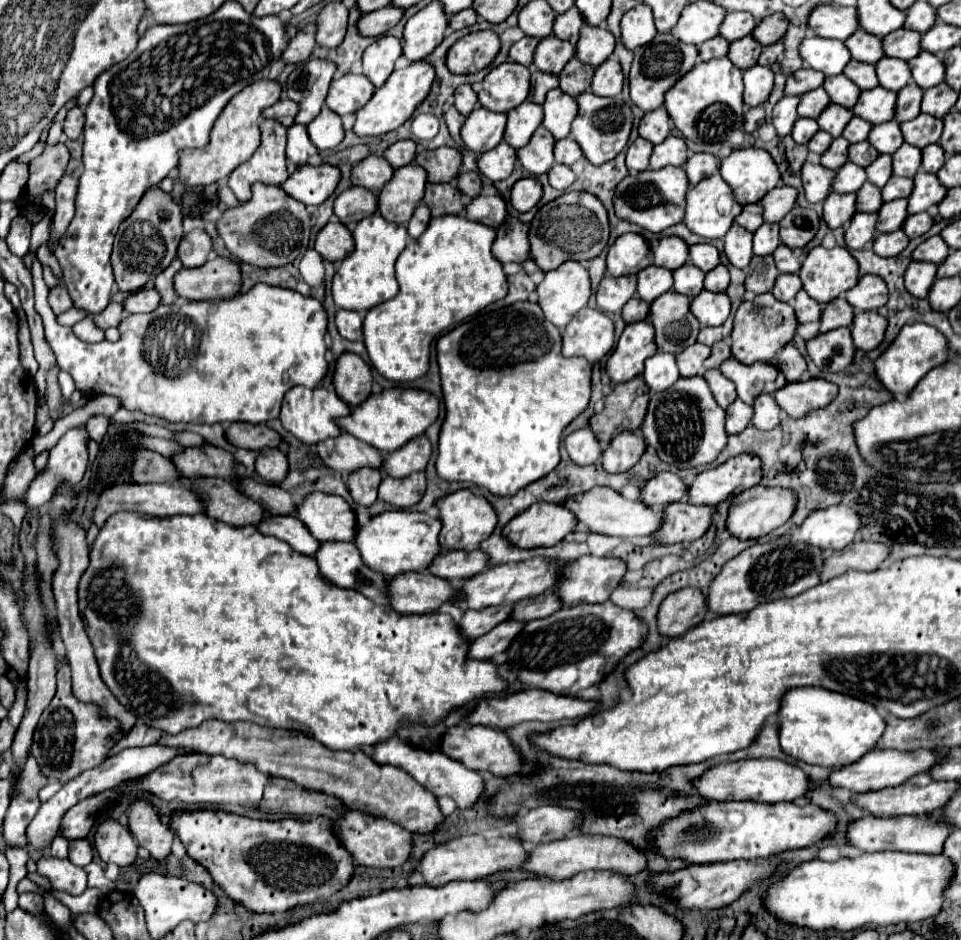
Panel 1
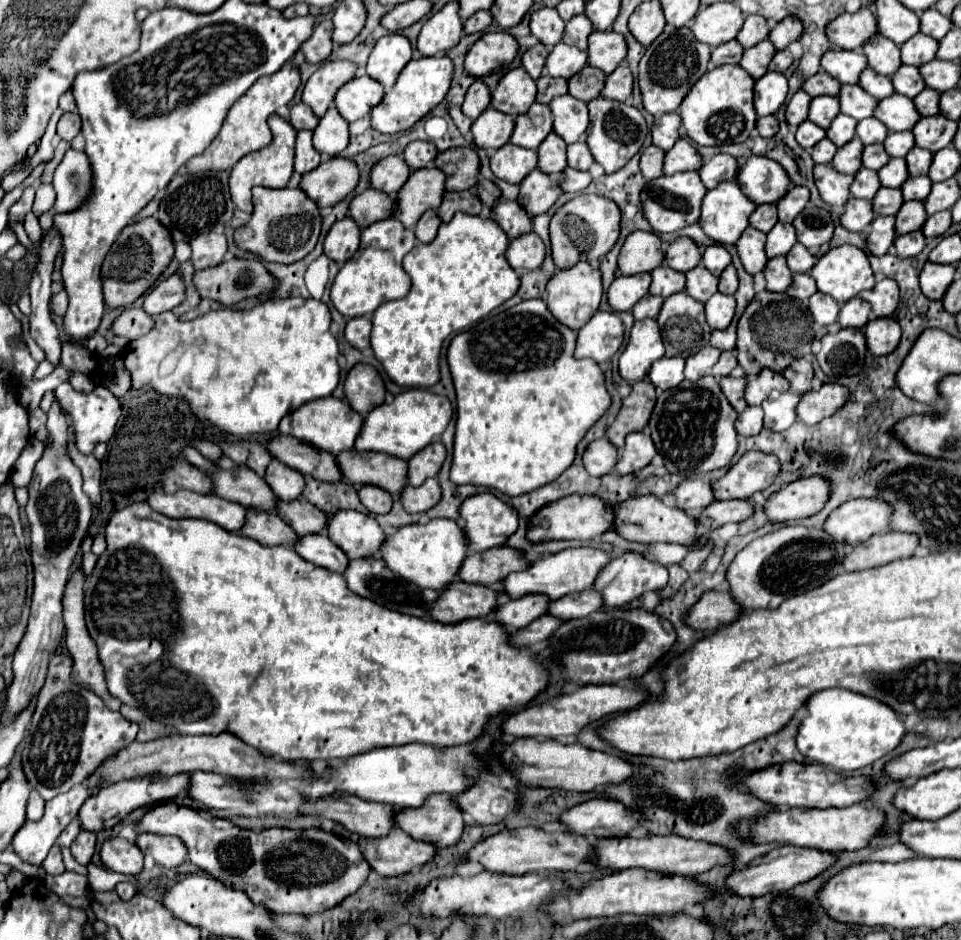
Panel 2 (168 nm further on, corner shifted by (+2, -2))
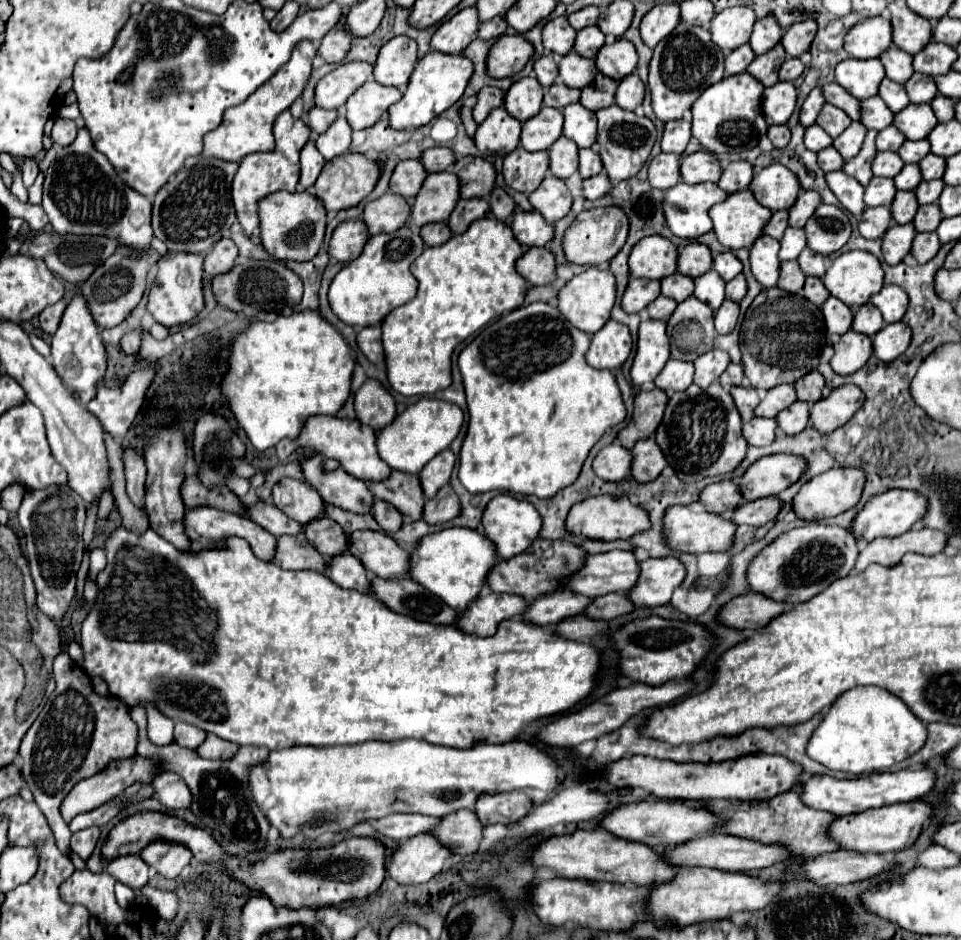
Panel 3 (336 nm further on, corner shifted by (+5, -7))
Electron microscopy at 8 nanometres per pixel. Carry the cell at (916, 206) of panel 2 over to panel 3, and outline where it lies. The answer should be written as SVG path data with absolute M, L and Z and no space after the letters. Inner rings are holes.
M935 203L931 205L921 205L915 213L915 219L913 219L913 227L917 233L925 233L925 231L935 231L937 225L941 223L941 211L937 209Z

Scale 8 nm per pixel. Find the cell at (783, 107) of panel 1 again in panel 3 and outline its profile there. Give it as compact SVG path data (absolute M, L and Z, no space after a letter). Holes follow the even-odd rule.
M813 89L809 95L807 95L807 99L803 101L803 105L801 105L801 111L799 111L799 121L801 121L801 125L805 125L805 127L809 127L809 125L813 125L815 123L815 119L817 119L817 113L821 111L821 105L825 103L825 99L821 97L821 89Z

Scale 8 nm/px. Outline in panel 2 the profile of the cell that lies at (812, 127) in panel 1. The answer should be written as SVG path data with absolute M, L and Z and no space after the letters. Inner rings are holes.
M806 120L806 122L802 122L800 126L798 126L798 130L796 130L796 140L798 140L798 144L804 148L804 150L812 150L814 148L814 144L818 144L822 138L826 138L826 130L824 128L820 128L820 126L816 126L814 122L810 122L810 120Z

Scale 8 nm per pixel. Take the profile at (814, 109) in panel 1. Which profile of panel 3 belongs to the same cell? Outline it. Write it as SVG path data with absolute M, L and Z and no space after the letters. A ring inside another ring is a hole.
M829 103L823 105L823 109L821 109L819 117L817 117L817 125L821 125L831 137L841 135L849 127L849 123L851 123L851 119L841 109L837 109L837 107L829 105Z

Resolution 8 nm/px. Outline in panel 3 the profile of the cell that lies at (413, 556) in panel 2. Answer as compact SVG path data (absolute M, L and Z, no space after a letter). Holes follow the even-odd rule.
M449 527L437 533L423 535L415 549L409 553L409 577L419 585L425 585L433 595L441 597L449 607L461 611L483 587L485 575L495 565L497 553L493 543L467 527Z

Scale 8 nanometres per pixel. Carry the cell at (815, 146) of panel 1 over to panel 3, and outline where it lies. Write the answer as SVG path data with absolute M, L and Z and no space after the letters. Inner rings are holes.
M827 147L817 153L817 163L825 173L839 171L843 167L843 157L839 155L839 151L835 147Z

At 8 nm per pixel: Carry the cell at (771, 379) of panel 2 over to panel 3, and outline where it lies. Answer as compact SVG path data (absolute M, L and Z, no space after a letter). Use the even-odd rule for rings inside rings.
M787 383L777 385L761 395L761 403L755 407L755 415L757 417L775 417L781 409L785 409L793 401L797 401L793 385L787 385Z

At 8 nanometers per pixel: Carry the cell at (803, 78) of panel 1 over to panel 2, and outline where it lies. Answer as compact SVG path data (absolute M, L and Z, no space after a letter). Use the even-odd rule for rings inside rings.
M818 72L802 84L802 90L806 90L810 96L824 96L824 94L826 96L838 96L840 94L840 82L836 82L826 72Z

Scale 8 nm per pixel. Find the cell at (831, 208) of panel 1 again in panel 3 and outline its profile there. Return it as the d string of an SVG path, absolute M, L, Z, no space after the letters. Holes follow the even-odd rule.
M869 207L859 219L859 233L865 239L879 239L891 223L893 219L889 217L889 207Z

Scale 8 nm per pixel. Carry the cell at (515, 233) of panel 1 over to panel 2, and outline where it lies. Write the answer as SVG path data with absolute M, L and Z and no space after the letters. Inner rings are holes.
M534 232L524 234L510 242L506 250L506 260L514 270L536 270L546 258L546 246Z

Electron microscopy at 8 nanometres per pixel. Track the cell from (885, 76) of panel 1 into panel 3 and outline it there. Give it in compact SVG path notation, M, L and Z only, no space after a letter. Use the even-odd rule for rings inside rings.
M913 73L911 79L905 83L905 91L911 103L929 103L937 95L933 79L923 73Z

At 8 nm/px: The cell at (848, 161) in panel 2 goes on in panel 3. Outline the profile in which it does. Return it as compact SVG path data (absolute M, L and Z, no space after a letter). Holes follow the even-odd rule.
M867 131L859 155L855 155L849 161L845 161L845 165L843 165L843 171L849 177L857 179L861 185L867 185L869 179L873 177L873 173L869 171L869 163L873 161L873 153L877 153L877 149L875 149L875 135L877 135L877 131Z

